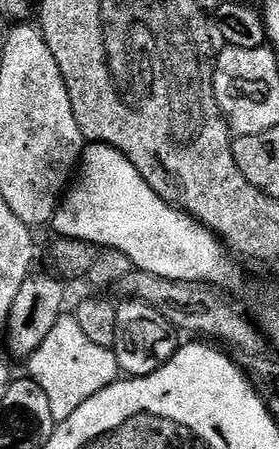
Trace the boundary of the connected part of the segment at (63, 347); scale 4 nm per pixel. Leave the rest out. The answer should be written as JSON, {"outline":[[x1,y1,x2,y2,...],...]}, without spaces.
{"outline":[[62,316,59,324,51,328,47,340,43,340,43,344,39,344,39,348,28,355,27,362,28,377,38,382,47,392,47,398,51,400,53,421,57,424,65,422,71,412,75,412,87,400,91,400,91,396,119,378,117,354,108,346,95,344,95,340,91,340,87,332,83,332,75,316]]}

